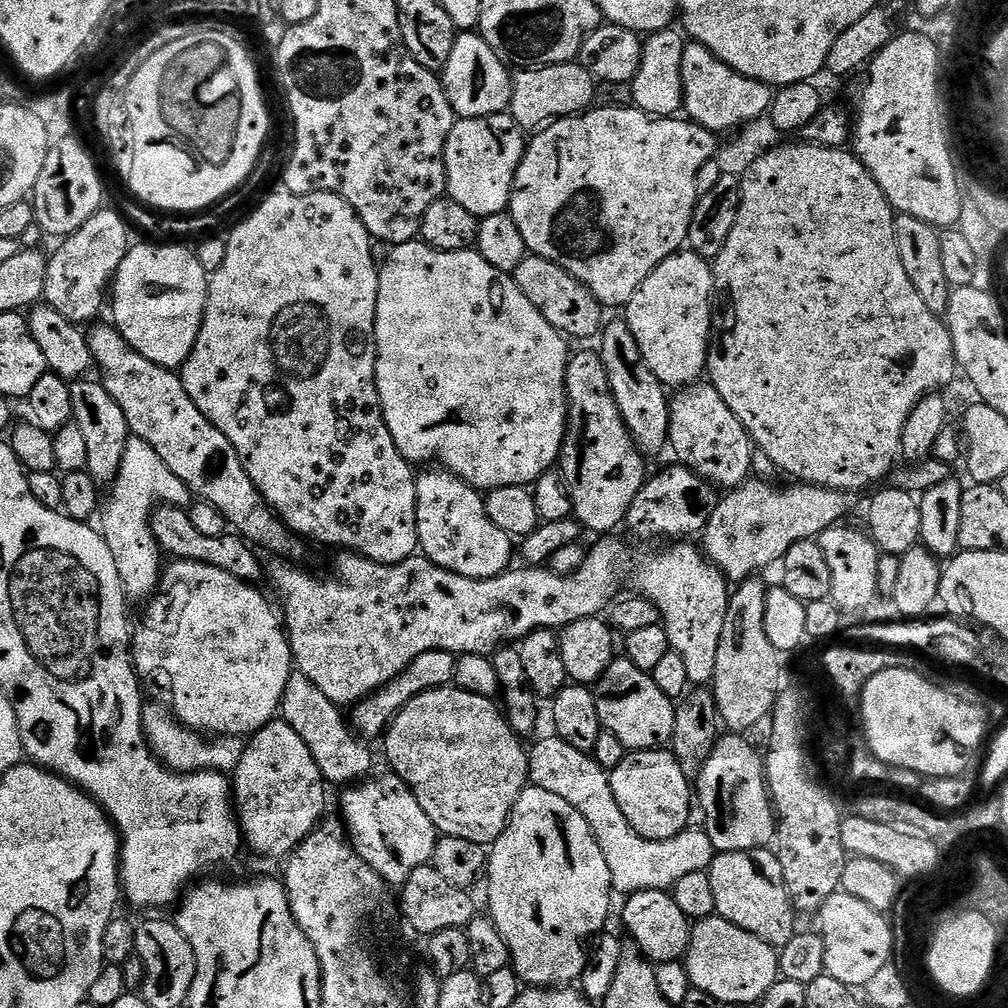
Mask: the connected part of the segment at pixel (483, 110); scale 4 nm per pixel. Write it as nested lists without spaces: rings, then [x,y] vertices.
[[[475,31],[460,32],[454,42],[454,50],[450,50],[450,62],[446,62],[442,73],[444,89],[450,98],[450,106],[456,111],[457,117],[469,120],[479,116],[493,116],[505,111],[512,102],[512,76],[507,67],[509,68],[509,65],[485,42],[483,36]]]

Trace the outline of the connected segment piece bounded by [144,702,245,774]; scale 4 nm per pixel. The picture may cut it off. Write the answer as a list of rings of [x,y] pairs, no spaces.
[[[145,703],[144,735],[148,737],[148,746],[156,757],[171,767],[172,771],[185,772],[223,772],[231,773],[242,758],[245,741],[235,736],[209,738],[207,735],[194,732],[184,727],[167,707],[160,704]]]

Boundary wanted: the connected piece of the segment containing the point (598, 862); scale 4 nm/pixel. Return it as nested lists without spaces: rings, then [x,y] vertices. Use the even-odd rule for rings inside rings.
[[[529,786],[522,790],[518,802],[514,802],[514,810],[508,819],[506,830],[497,838],[495,844],[491,845],[488,853],[488,871],[486,873],[486,884],[488,880],[488,908],[487,915],[492,917],[498,934],[508,947],[510,967],[520,976],[525,985],[534,988],[558,988],[561,986],[572,986],[579,981],[582,970],[588,965],[588,953],[590,945],[595,937],[605,931],[608,920],[608,911],[612,908],[612,896],[614,889],[610,882],[610,870],[606,867],[606,857],[602,854],[602,846],[598,846],[598,838],[594,838],[594,830],[590,830],[590,822],[566,802],[566,798],[558,798],[558,794],[550,794],[550,790],[542,790],[535,786]]]

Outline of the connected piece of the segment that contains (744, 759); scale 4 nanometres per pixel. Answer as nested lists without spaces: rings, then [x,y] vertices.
[[[744,734],[721,735],[694,780],[694,796],[699,811],[701,808],[708,819],[706,831],[717,853],[768,848],[776,838],[778,821],[768,793],[764,756],[752,749],[748,738]]]

